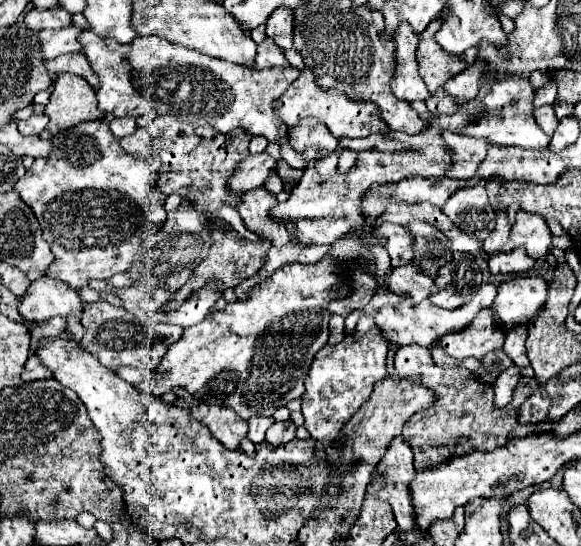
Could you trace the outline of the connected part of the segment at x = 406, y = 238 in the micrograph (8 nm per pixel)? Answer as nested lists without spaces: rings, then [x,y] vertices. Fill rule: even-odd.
[[[384,222],[378,226],[378,234],[382,234],[382,238],[386,238],[386,250],[392,258],[392,266],[400,266],[410,262],[410,258],[414,256],[412,252],[412,238],[410,232],[404,226],[396,226],[390,222]]]

